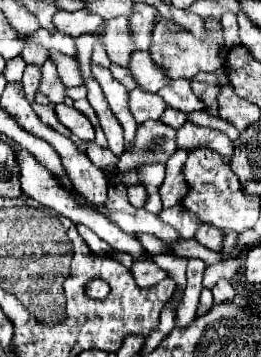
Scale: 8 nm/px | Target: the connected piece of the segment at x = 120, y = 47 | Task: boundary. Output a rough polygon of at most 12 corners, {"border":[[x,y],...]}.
{"border":[[127,17],[101,37],[113,63],[127,67],[135,43]]}

